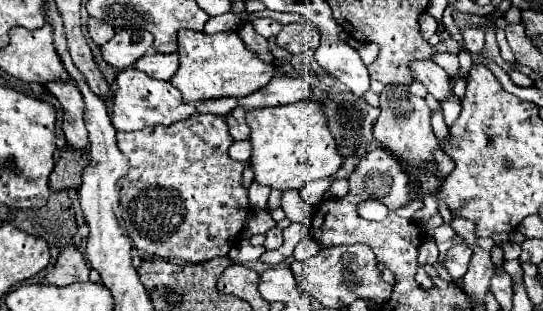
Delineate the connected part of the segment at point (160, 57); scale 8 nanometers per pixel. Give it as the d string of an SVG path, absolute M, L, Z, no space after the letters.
M152 52L142 56L142 60L136 62L136 68L158 80L170 80L170 76L174 76L180 68L180 56L176 52L174 54Z

